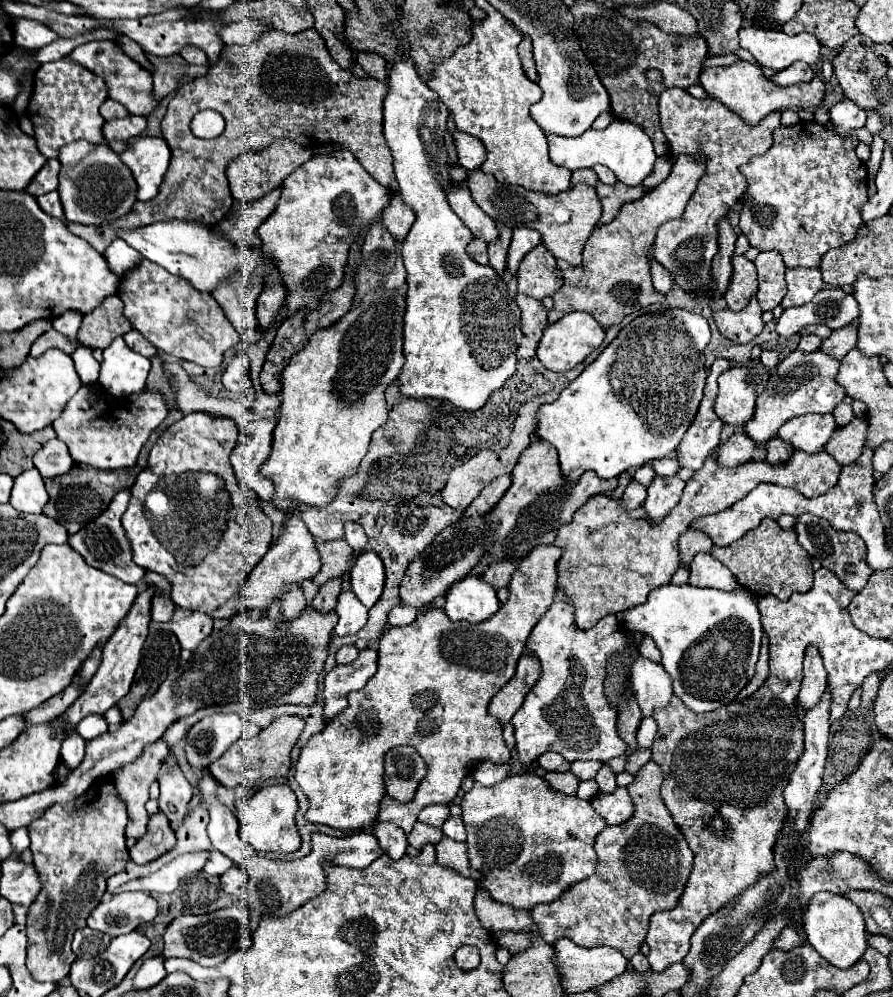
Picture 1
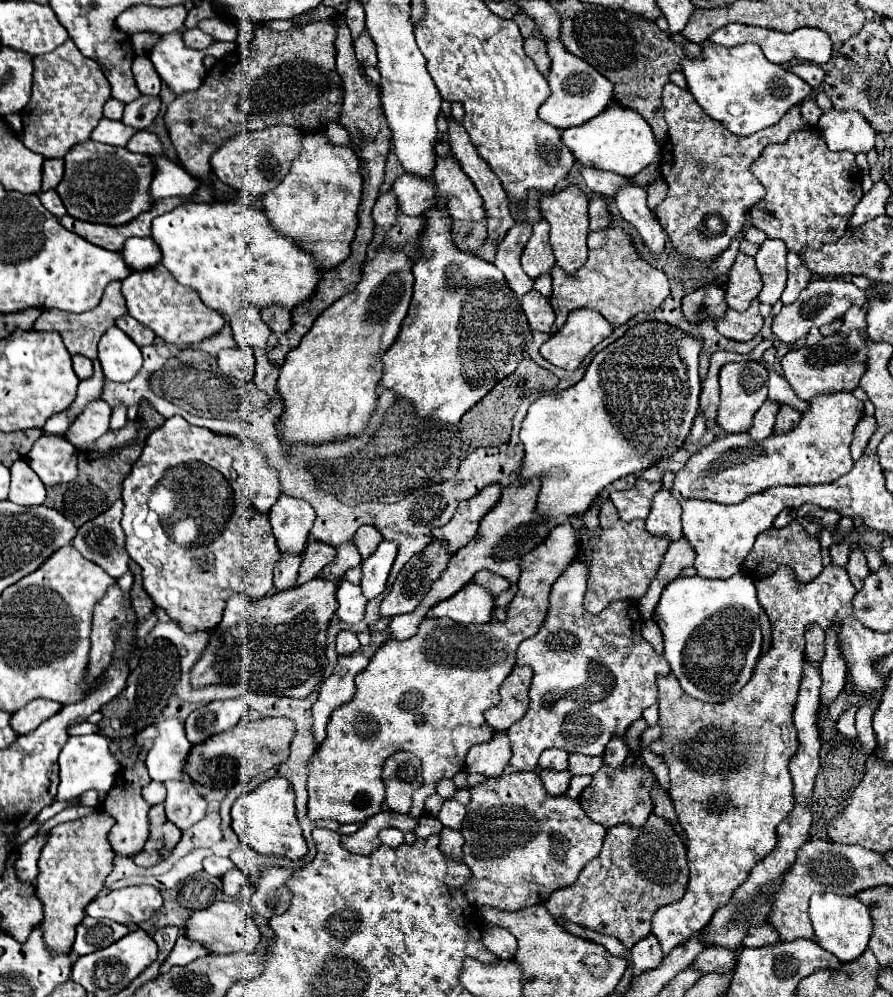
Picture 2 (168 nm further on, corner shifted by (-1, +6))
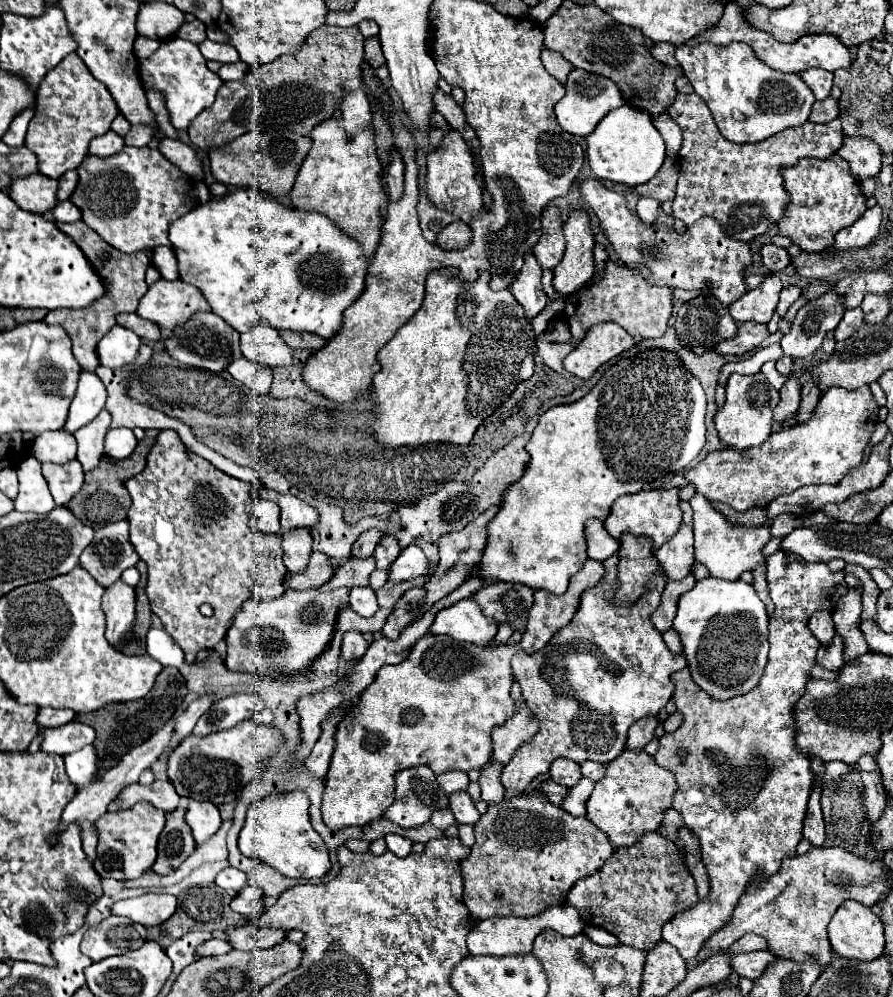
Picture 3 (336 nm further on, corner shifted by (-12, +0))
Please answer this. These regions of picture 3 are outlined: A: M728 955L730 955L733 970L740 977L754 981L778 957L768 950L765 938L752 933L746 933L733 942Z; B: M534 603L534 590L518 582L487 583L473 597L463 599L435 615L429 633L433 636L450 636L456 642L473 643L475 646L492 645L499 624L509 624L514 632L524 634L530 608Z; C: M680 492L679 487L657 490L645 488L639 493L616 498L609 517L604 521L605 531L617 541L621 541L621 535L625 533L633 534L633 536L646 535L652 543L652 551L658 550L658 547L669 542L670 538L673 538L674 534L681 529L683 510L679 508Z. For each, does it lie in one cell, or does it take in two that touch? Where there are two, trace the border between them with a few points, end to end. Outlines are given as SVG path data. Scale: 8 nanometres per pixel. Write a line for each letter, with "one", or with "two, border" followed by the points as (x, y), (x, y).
A: two, border (767, 950), (762, 949), (729, 954)
B: two, border (472, 597), (480, 609), (498, 624)
C: one

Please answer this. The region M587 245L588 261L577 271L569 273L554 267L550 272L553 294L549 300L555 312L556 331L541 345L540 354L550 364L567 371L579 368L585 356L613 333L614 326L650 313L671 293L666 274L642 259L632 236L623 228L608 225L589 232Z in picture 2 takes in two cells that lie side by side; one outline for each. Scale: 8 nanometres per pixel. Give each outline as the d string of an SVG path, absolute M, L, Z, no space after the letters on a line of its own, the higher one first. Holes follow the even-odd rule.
M608 225L589 232L587 245L588 261L577 271L569 273L563 268L554 267L550 272L553 294L549 300L555 312L556 328L563 326L569 312L577 308L595 310L610 325L621 326L642 313L650 313L658 308L671 293L671 283L666 274L642 259L632 242L632 236L623 228Z
M577 308L569 312L569 316L563 326L556 328L555 333L541 345L540 354L547 362L560 369L573 371L579 368L585 356L600 344L602 340L608 338L613 332L613 325L610 325L599 312L587 308Z

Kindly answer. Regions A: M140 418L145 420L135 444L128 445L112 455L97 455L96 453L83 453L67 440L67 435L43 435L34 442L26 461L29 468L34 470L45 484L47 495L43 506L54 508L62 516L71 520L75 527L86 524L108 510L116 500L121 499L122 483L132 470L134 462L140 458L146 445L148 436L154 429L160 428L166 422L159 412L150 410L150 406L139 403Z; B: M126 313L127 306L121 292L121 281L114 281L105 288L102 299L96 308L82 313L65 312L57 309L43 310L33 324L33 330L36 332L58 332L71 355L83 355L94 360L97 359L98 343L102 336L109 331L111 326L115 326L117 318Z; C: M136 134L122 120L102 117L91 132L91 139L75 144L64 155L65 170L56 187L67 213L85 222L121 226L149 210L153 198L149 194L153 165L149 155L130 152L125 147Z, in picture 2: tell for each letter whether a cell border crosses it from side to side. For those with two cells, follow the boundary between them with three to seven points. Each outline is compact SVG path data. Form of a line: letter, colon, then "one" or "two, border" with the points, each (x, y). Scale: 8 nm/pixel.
A: two, border (80, 452), (76, 459), (77, 475), (68, 482), (54, 483), (46, 487)
B: one
C: two, border (90, 139), (107, 143), (124, 147)

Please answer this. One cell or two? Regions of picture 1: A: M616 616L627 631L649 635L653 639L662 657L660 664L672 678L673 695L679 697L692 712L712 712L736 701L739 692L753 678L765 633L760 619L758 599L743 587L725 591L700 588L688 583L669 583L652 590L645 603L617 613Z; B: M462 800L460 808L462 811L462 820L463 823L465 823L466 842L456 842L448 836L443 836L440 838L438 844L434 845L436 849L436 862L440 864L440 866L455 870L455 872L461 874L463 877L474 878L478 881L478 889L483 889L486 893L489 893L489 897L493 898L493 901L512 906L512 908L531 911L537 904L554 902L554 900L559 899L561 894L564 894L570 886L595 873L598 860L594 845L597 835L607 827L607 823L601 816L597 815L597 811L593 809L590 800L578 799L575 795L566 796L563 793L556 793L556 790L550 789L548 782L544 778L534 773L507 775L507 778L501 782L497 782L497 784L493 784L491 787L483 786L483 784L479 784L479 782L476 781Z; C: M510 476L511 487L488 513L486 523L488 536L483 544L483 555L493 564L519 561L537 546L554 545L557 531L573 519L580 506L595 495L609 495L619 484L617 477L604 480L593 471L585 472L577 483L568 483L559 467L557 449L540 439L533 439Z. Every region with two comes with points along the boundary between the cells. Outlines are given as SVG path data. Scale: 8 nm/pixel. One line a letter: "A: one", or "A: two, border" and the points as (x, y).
A: one
B: two, border (466, 842), (467, 857), (470, 865), (480, 875), (478, 880)
C: one

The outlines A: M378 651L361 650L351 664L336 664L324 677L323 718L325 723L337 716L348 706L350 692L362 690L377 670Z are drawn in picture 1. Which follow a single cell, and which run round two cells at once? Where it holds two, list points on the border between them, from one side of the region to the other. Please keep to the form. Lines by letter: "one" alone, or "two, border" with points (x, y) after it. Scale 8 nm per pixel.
A: one

